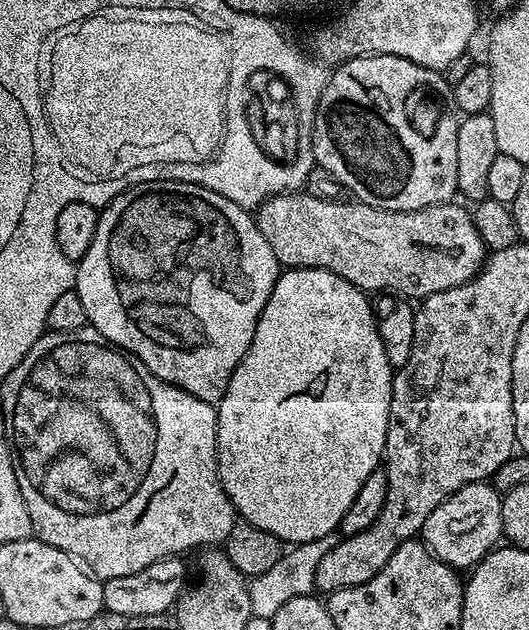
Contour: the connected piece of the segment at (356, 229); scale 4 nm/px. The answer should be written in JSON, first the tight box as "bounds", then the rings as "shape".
{"bounds":[255,190,487,302],"shape":[[[298,190],[262,202],[255,212],[257,229],[275,250],[282,269],[325,268],[366,294],[390,292],[420,302],[431,294],[463,286],[487,259],[472,215],[457,202],[396,212],[343,201],[315,198]]]}

